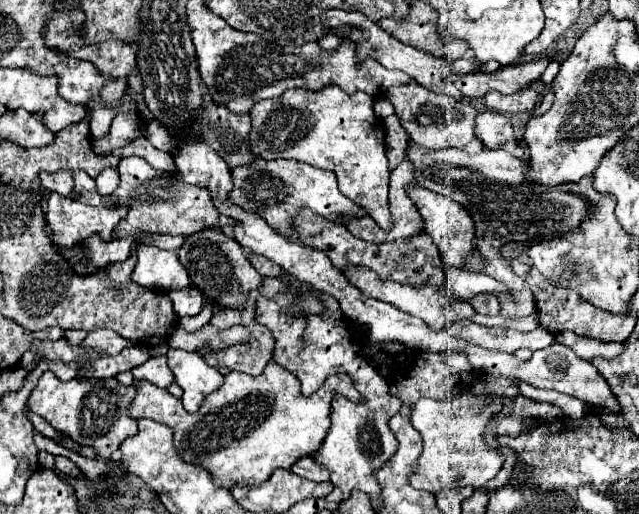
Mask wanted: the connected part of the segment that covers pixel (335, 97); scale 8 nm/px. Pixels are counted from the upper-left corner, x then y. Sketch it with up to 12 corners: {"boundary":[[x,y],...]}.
{"boundary":[[289,89],[257,103],[261,159],[333,171],[391,231],[391,171],[373,97]]}

